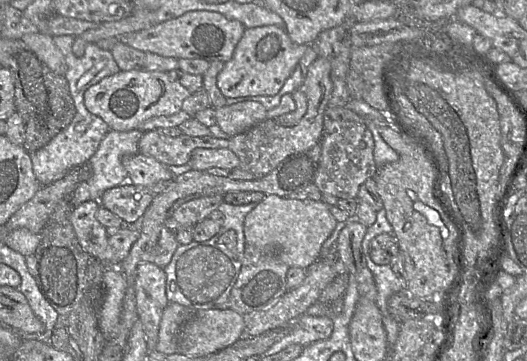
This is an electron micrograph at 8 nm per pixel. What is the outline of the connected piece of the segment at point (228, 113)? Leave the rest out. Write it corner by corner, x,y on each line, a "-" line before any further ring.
244,101
215,108
217,124
230,137
266,120
267,110
256,101

